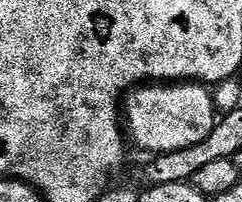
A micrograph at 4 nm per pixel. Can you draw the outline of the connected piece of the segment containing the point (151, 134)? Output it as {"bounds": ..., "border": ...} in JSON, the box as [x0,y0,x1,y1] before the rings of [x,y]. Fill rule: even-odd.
{"bounds":[123,84,215,156],"border":[[[142,84],[136,87],[123,102],[123,118],[131,142],[133,137],[139,149],[150,150],[150,155],[156,156],[191,148],[207,140],[215,117],[213,98],[205,90],[208,89],[201,84]]]}

